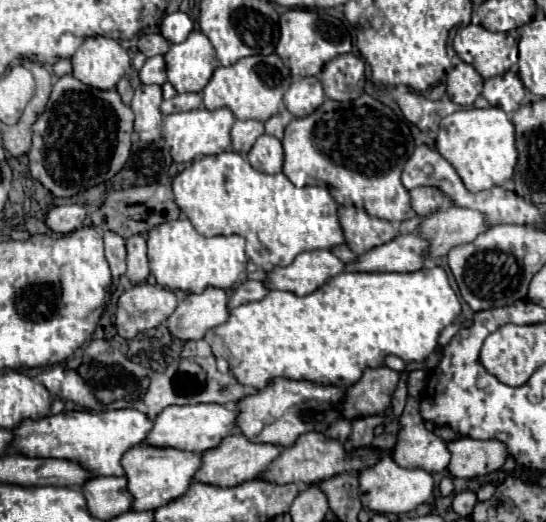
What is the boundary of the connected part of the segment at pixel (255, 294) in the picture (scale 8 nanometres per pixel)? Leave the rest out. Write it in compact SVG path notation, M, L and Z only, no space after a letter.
M248 280L232 290L232 294L228 298L228 308L236 308L236 306L252 302L252 300L262 300L266 294L268 294L268 288L262 282Z

